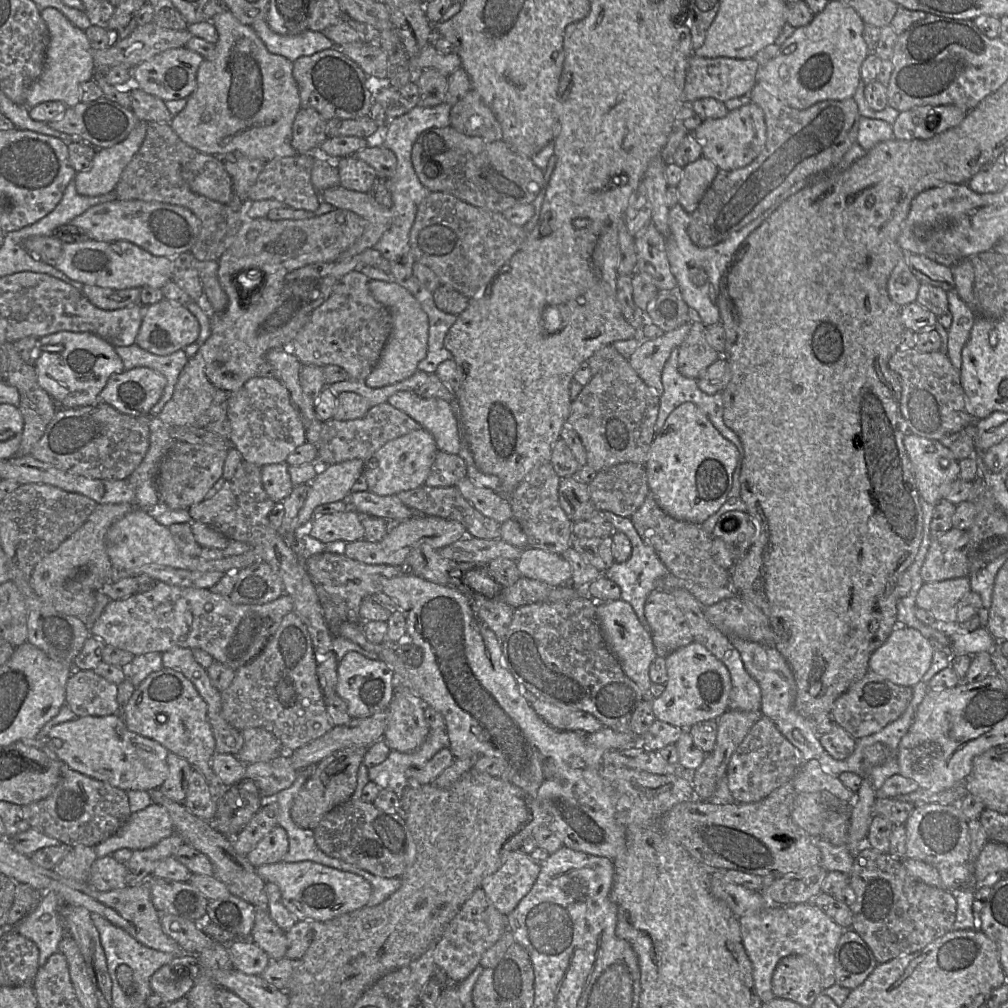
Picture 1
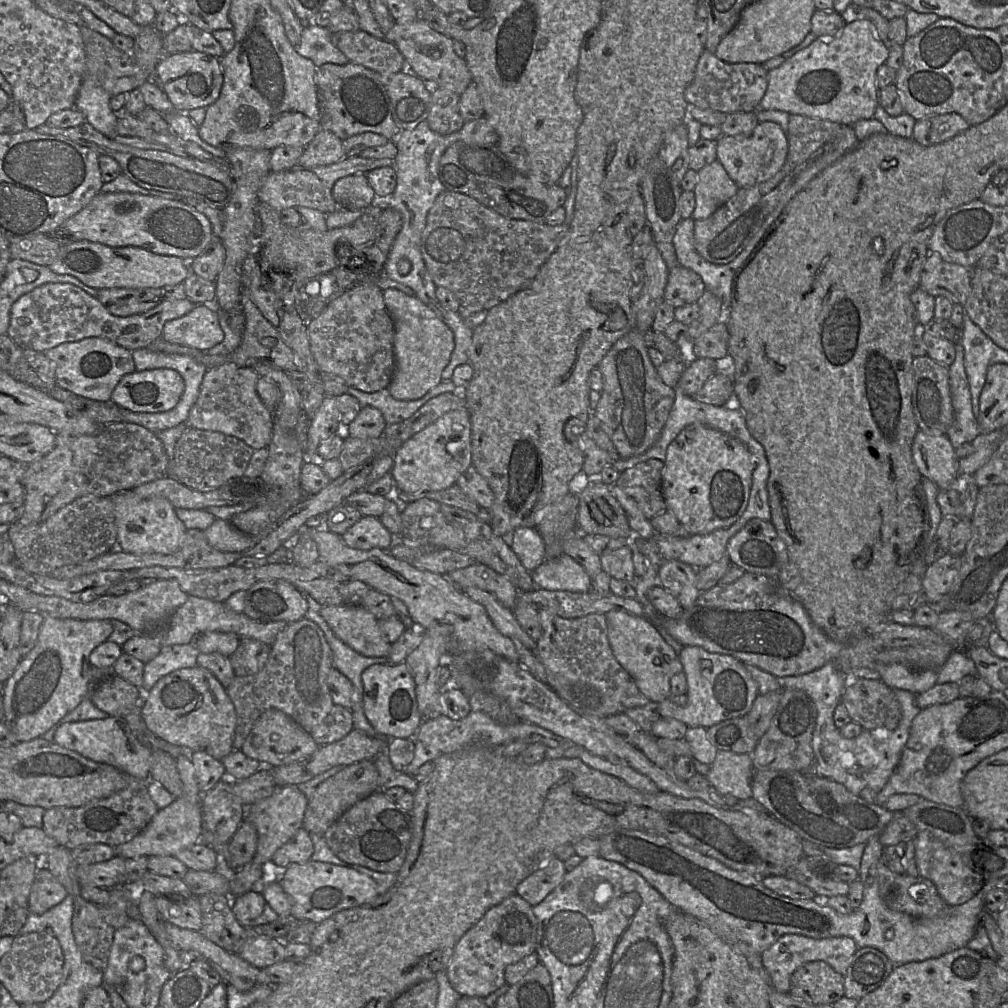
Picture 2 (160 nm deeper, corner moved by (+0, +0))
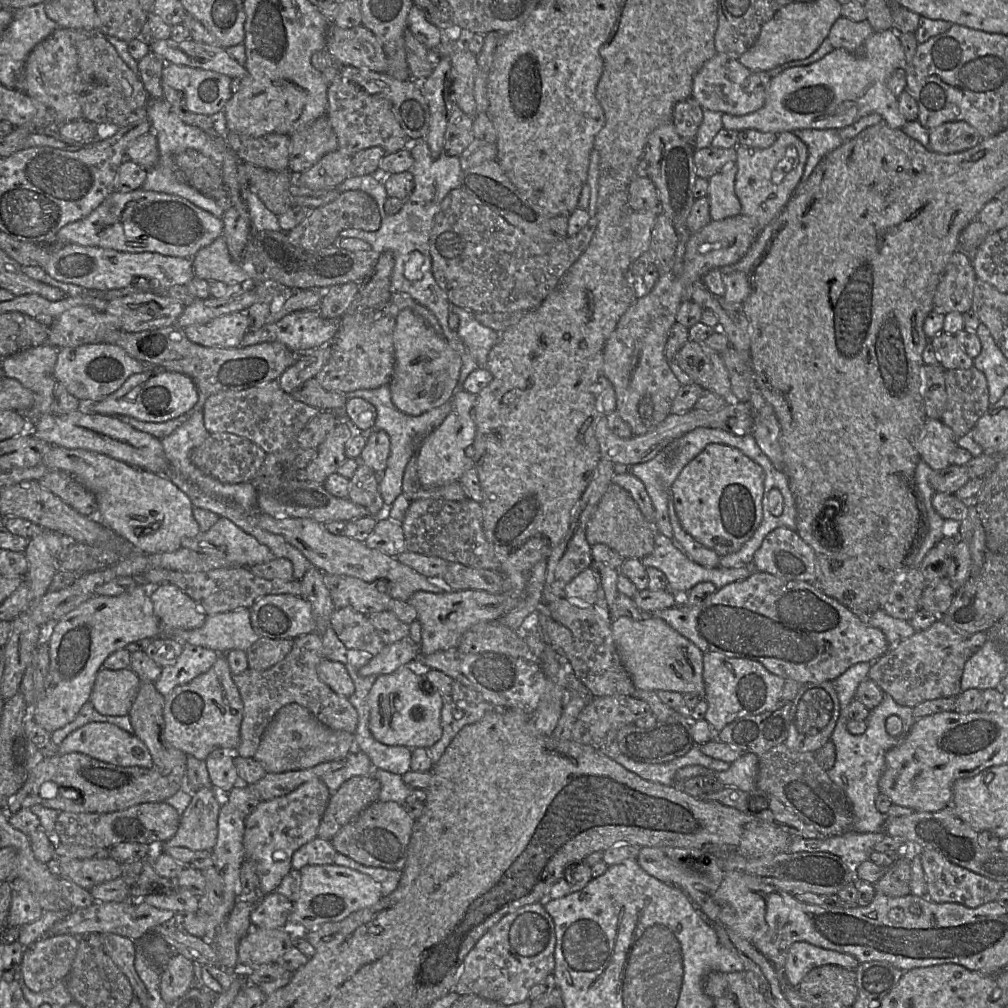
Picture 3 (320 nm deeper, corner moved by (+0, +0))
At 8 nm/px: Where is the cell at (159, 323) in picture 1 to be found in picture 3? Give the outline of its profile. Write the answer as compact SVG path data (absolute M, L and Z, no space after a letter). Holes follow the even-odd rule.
M245 312L216 317L203 324L187 326L187 338L204 347L238 348L250 330L251 320Z

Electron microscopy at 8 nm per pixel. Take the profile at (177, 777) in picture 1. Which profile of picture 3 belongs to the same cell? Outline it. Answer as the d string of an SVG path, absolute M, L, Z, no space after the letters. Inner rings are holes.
M216 749L205 760L212 787L222 795L240 784L233 758L234 752Z

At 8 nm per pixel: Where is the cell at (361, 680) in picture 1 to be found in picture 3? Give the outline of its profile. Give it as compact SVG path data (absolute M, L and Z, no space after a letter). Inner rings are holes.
M410 664L394 673L382 674L375 678L368 694L368 705L370 711L369 728L377 741L390 746L404 746L412 751L414 748L428 749L441 738L443 695L437 690L426 692L423 689L425 681L423 669L418 664Z

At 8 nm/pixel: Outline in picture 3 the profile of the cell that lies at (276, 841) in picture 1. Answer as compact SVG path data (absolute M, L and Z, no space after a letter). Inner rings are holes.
M316 837L293 853L292 871L299 872L301 868L307 865L334 864L336 854L337 851L330 841Z

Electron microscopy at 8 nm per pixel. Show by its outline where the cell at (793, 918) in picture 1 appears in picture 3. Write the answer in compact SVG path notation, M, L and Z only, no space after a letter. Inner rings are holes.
M799 941L788 949L783 977L791 987L797 988L810 970L823 965L837 965L855 970L859 962L852 955Z

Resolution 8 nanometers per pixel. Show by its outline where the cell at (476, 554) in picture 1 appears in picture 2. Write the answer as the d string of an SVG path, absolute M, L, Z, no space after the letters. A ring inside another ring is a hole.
M434 549L417 556L410 563L417 568L446 575L454 570L473 565L476 561L469 555L455 550Z

